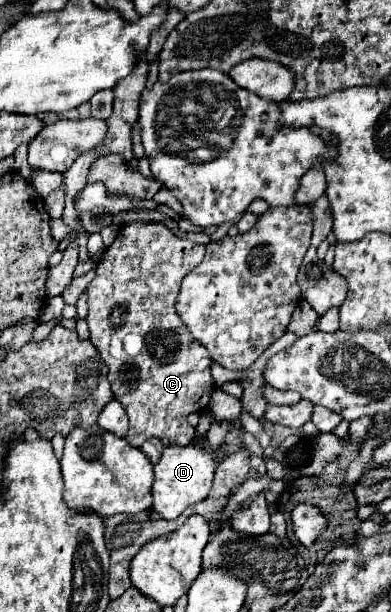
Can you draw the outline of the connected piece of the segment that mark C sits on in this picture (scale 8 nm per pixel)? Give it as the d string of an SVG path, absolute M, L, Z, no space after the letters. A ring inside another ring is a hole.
M134 221L124 225L114 243L102 253L96 263L96 277L88 285L86 321L90 327L90 341L110 367L108 381L112 385L114 399L122 403L130 419L130 429L124 439L134 447L140 447L150 437L158 437L168 445L190 445L192 431L186 417L190 413L204 411L210 393L216 389L210 373L210 353L192 339L182 319L174 313L182 277L186 277L202 259L204 245L176 237L162 221Z

